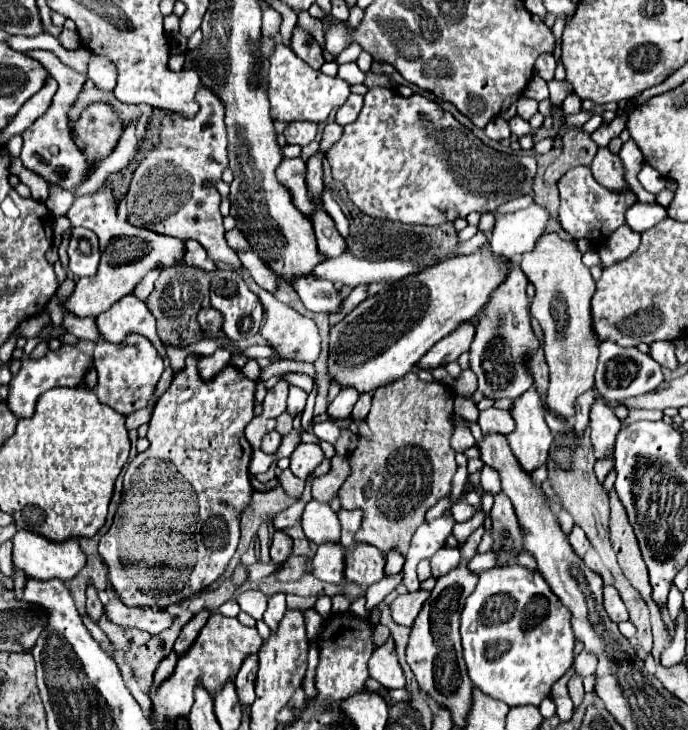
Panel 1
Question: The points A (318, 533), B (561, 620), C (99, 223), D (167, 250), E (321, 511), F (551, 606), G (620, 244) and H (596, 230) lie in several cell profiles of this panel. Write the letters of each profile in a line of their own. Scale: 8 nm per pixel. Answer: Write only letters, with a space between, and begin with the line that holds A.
A E
B F
C D
G
H

